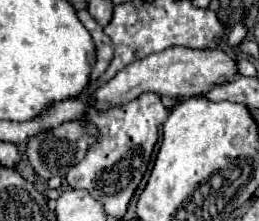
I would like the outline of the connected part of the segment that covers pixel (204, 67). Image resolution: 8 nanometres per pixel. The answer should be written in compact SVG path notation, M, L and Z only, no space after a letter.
M173 46L163 52L151 54L139 62L133 62L125 66L111 82L97 88L91 98L97 100L99 108L109 108L117 104L125 104L133 98L137 98L143 92L155 92L159 96L197 96L205 94L211 88L217 88L225 82L231 82L239 74L237 60L223 52L223 50L199 50L199 48L185 48L185 46Z

